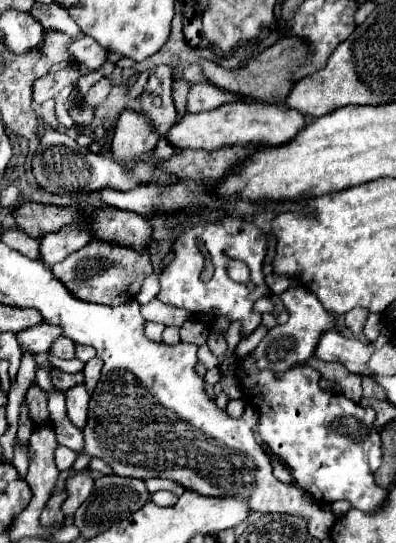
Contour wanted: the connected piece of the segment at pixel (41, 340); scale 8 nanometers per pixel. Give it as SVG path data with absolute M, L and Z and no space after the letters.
M35 325L33 329L23 329L17 333L17 343L23 351L31 351L33 355L49 351L51 343L61 335L61 329L55 325Z

